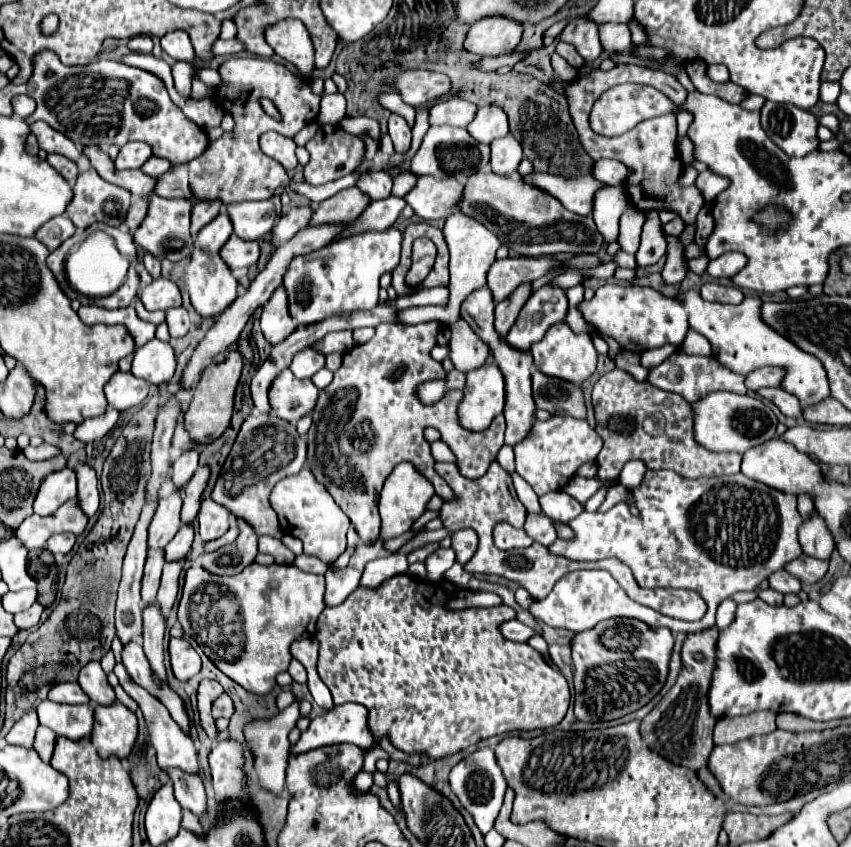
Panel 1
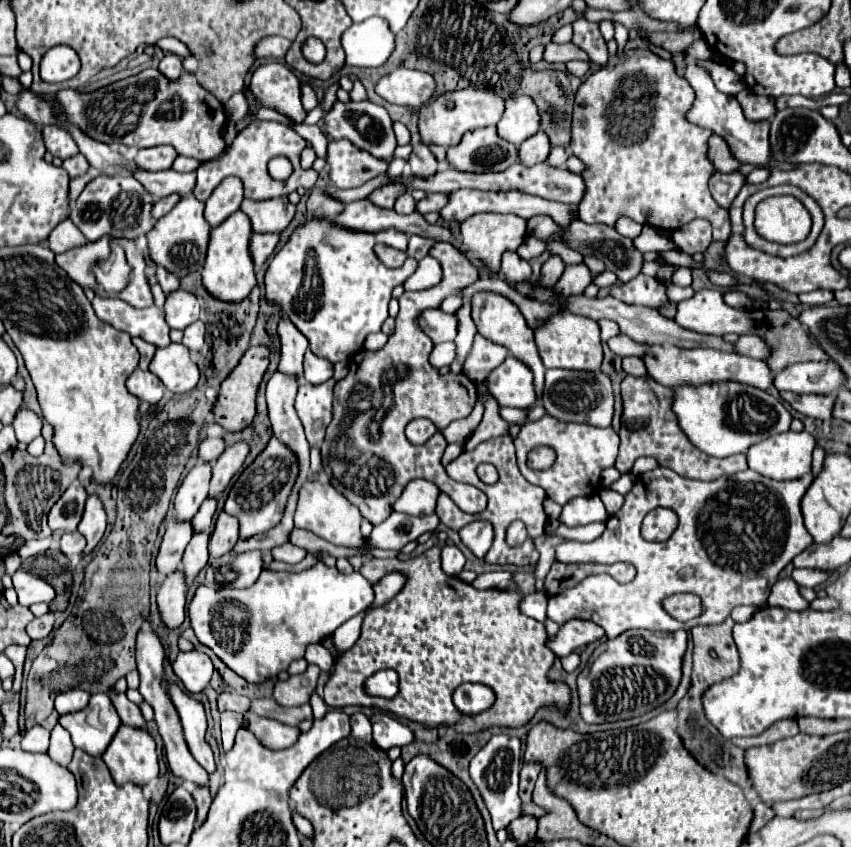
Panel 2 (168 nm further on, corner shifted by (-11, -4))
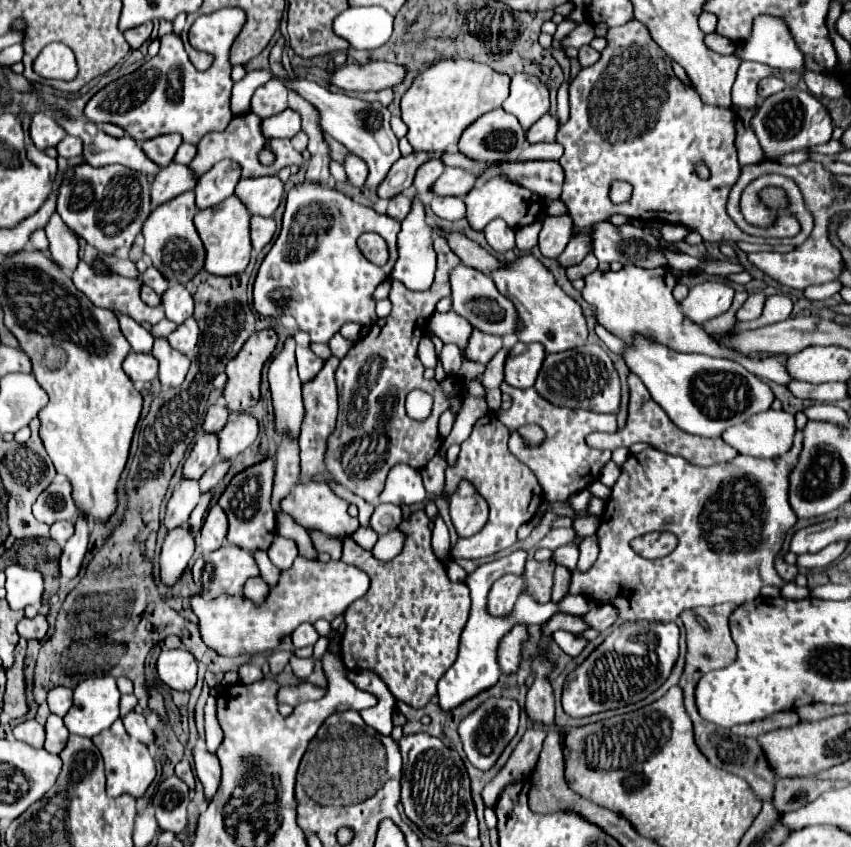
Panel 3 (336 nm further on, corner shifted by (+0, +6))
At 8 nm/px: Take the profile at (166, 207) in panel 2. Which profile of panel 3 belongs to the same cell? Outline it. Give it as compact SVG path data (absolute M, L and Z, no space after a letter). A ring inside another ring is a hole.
M170 163L168 167L160 169L160 173L154 179L152 185L152 207L158 207L170 199L174 199L176 195L194 189L196 185L196 177L192 175L192 171L186 165L178 165L178 163Z

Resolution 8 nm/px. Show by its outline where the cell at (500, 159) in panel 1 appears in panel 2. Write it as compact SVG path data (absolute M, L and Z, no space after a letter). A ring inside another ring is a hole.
M539 131L527 141L523 141L523 145L519 145L519 159L521 163L527 163L527 167L545 163L549 151L551 151L551 141L545 131Z

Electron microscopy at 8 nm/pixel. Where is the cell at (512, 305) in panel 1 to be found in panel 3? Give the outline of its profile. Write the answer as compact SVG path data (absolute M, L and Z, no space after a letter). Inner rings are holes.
M570 215L562 217L546 217L542 223L538 247L544 257L556 259L572 237L572 219Z

